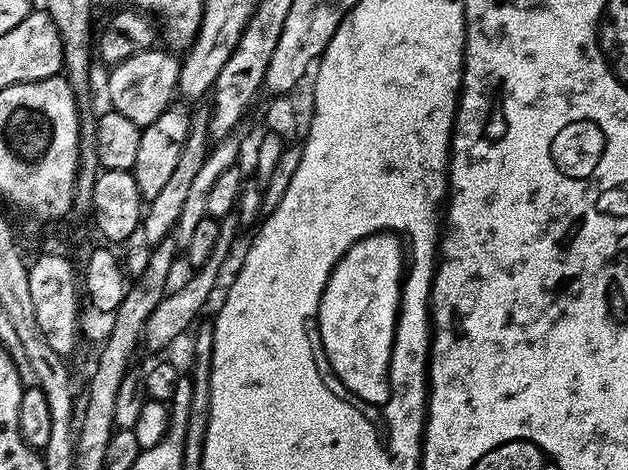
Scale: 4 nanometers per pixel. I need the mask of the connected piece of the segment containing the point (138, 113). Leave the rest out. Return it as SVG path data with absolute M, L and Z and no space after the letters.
M152 47L135 53L129 59L110 66L107 77L107 97L111 100L110 108L125 115L133 123L145 126L153 123L167 109L172 108L179 84L180 58L174 57L166 48Z

